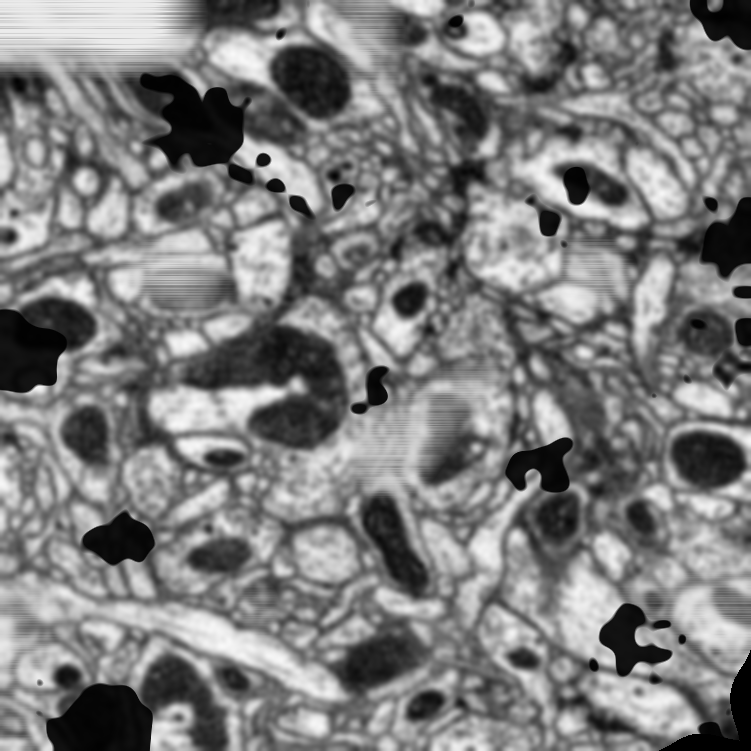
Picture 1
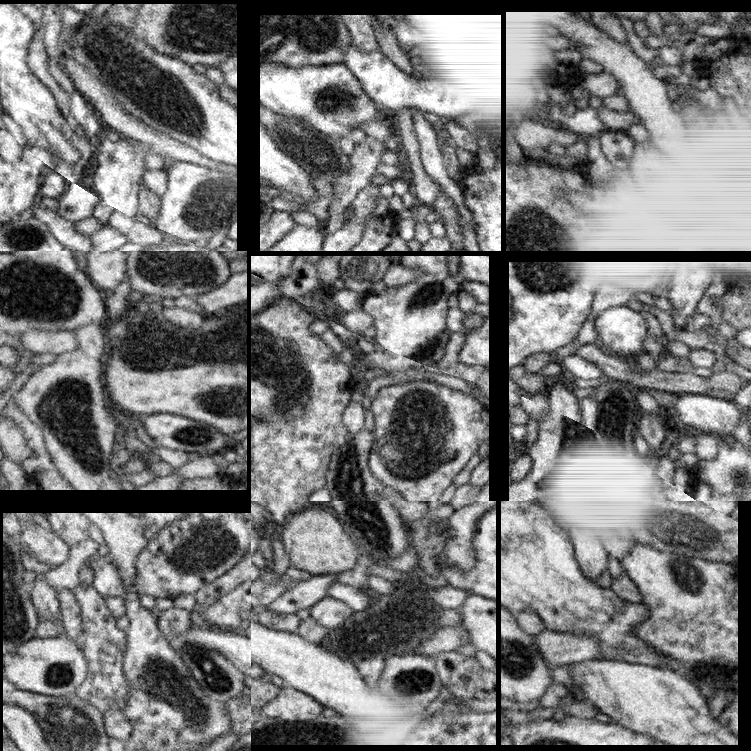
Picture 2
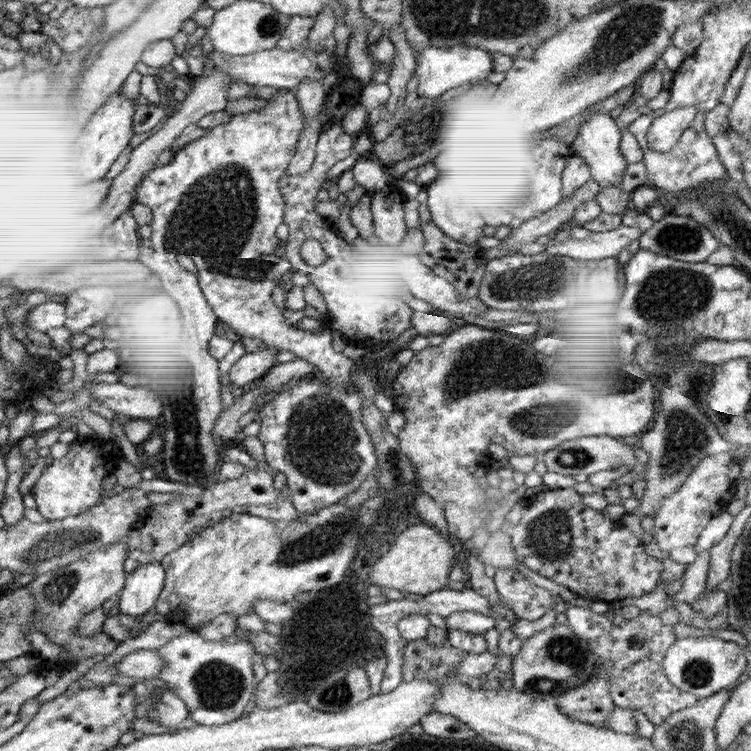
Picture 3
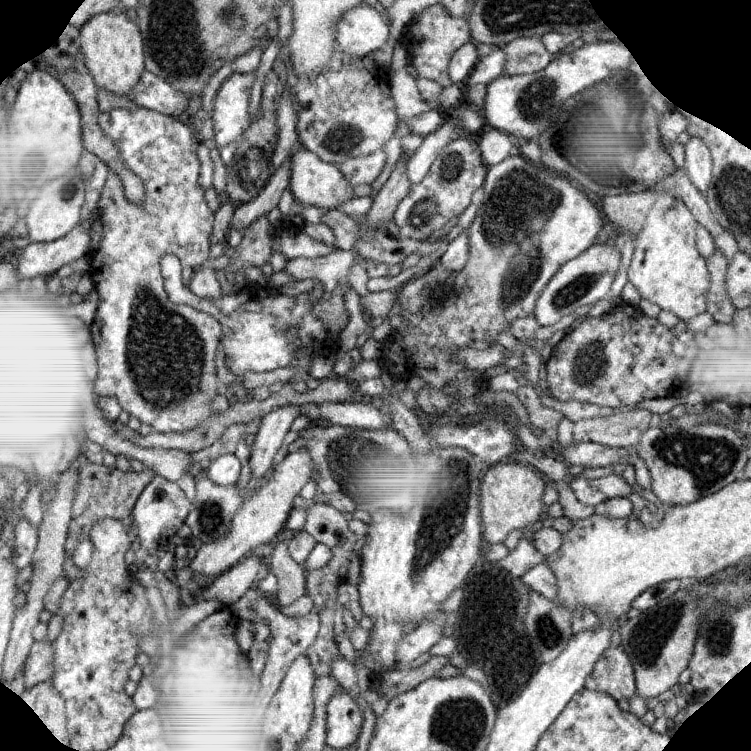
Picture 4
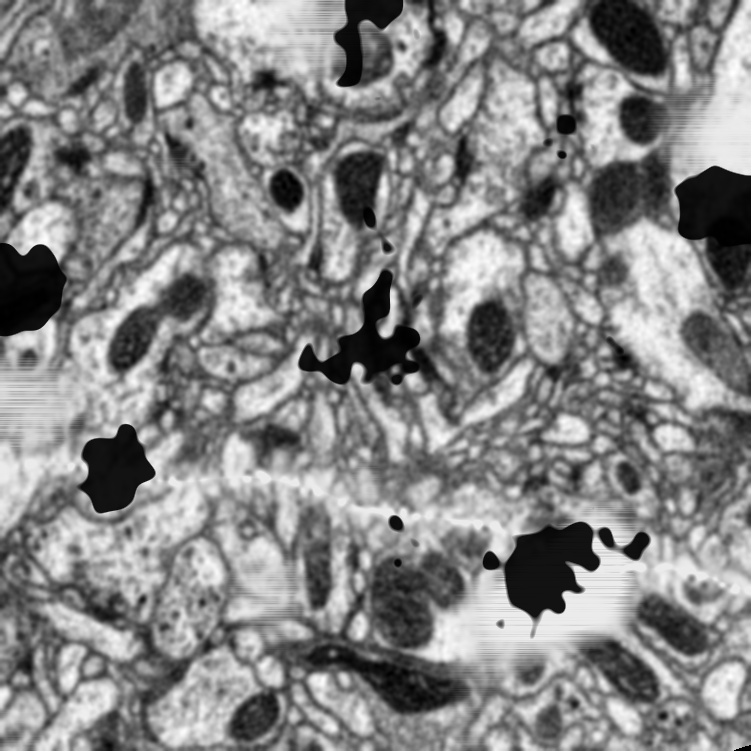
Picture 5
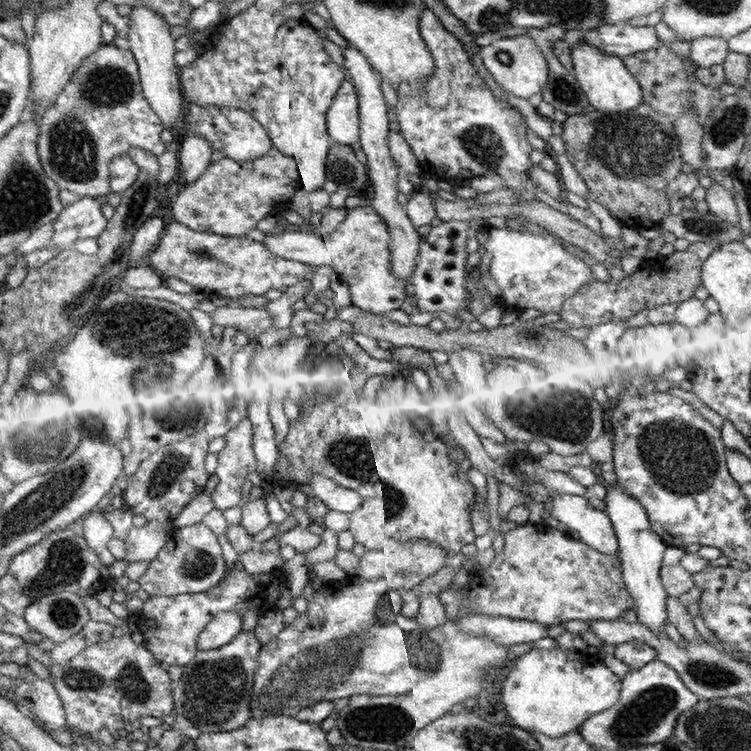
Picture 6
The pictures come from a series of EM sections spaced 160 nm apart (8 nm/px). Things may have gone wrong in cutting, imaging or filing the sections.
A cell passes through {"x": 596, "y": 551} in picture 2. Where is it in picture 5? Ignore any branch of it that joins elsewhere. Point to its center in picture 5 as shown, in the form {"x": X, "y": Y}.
{"x": 552, "y": 57}

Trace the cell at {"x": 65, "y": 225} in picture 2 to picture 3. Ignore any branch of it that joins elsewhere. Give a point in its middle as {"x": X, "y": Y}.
{"x": 605, "y": 246}

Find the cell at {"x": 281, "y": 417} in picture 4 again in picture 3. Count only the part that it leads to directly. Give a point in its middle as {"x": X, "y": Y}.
{"x": 253, "y": 365}

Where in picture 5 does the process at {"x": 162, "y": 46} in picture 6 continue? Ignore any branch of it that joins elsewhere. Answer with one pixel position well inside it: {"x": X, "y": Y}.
{"x": 95, "y": 700}

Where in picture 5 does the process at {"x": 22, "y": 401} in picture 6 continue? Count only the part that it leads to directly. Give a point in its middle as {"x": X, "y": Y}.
{"x": 561, "y": 704}

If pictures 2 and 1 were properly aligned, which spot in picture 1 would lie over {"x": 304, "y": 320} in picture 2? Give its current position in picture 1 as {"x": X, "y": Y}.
{"x": 332, "y": 324}

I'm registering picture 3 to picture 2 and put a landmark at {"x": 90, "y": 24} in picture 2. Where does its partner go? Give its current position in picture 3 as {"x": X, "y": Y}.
{"x": 644, "y": 7}

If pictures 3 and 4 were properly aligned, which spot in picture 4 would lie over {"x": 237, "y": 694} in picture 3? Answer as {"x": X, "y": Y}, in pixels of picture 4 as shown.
{"x": 480, "y": 711}

